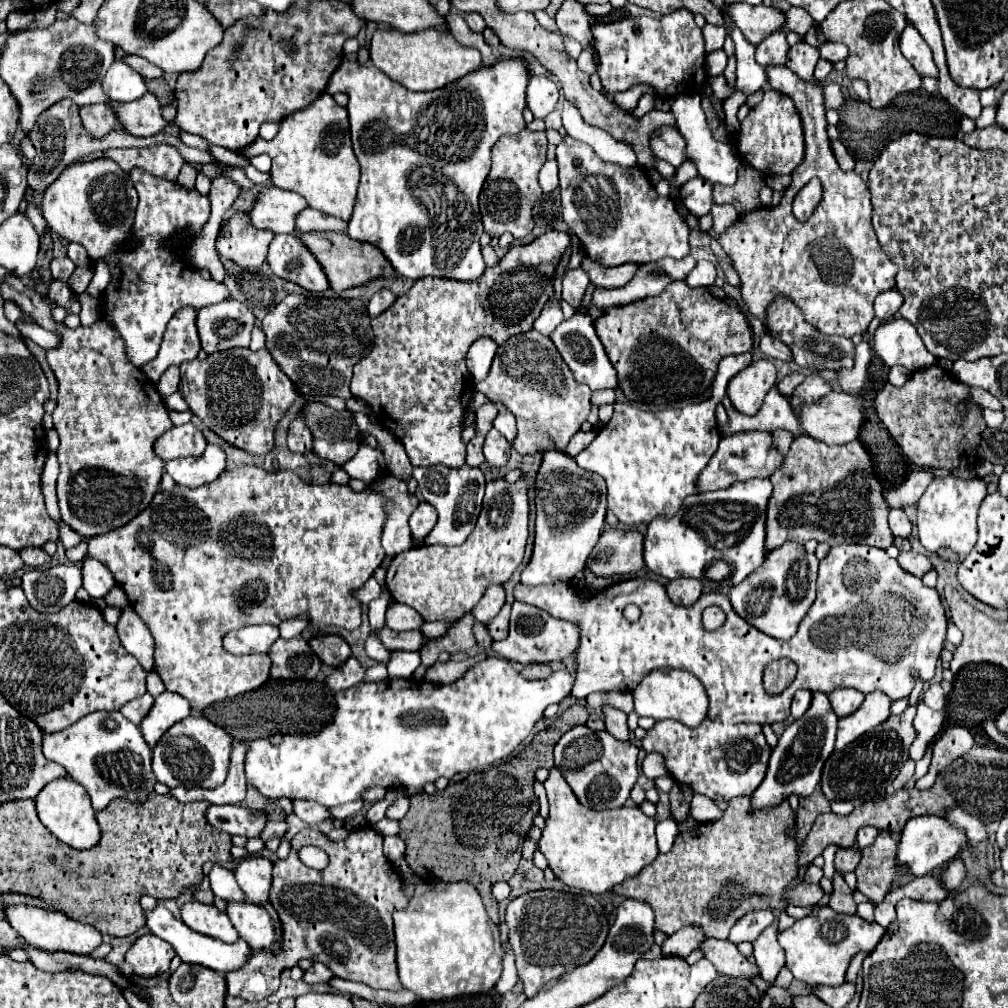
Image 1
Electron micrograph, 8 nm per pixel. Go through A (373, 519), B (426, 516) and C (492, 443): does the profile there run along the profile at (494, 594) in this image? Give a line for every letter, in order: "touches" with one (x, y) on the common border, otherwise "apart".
A: apart
B: apart
C: apart

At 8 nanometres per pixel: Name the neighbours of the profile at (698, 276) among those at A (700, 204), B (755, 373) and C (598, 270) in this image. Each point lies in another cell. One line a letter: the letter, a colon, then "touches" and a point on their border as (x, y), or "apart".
A: apart
B: apart
C: apart

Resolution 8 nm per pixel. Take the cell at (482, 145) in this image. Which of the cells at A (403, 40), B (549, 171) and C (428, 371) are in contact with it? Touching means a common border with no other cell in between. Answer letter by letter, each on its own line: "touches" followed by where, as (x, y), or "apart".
A: touches (419, 90)
B: apart
C: touches (451, 278)

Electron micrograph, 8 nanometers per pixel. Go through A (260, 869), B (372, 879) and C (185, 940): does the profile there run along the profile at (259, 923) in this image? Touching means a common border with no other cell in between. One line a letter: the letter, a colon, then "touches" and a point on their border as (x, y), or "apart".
A: touches (255, 903)
B: touches (260, 950)
C: touches (246, 942)

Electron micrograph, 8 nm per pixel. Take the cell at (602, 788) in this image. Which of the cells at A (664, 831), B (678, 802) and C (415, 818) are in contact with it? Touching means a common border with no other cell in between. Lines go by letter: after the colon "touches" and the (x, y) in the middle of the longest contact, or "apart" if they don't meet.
A: apart
B: apart
C: touches (559, 739)

